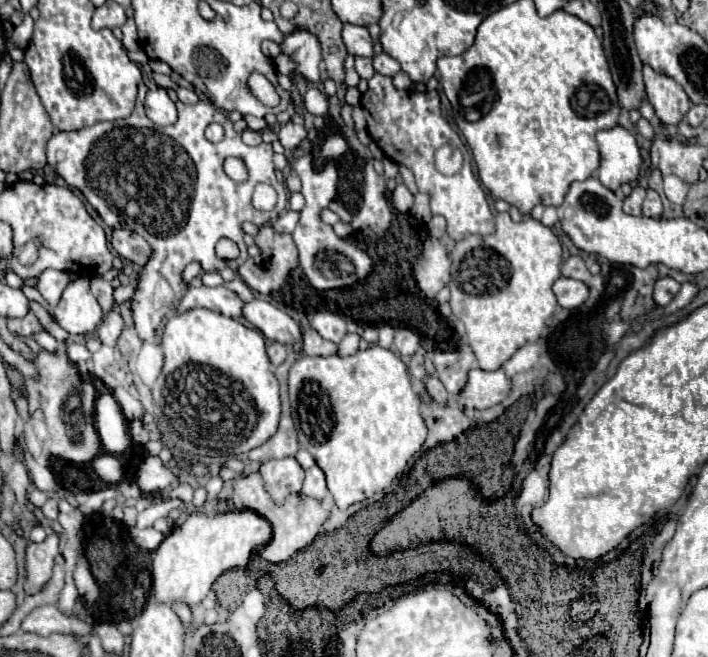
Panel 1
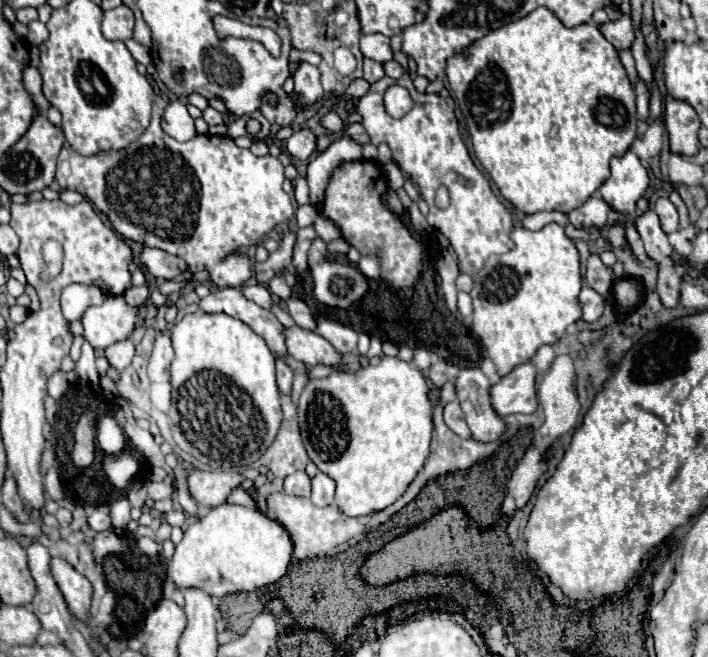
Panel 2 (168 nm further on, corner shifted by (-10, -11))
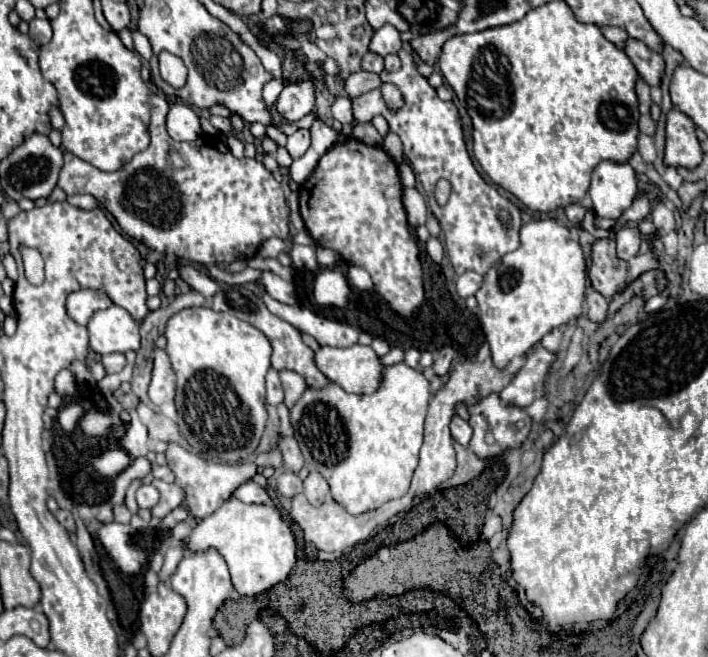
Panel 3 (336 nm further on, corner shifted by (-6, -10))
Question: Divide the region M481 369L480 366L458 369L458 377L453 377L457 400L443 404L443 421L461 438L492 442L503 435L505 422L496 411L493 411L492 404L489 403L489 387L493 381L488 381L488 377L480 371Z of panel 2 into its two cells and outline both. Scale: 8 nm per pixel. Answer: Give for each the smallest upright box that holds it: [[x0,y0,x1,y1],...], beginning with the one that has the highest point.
[[453,366,505,442],[443,400,471,440]]

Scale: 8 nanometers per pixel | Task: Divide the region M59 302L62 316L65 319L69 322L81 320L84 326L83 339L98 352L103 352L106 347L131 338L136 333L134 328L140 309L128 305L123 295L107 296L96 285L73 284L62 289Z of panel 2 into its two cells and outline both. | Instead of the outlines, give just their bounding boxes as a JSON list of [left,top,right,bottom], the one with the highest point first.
[[59,285,107,322],[81,295,139,352]]

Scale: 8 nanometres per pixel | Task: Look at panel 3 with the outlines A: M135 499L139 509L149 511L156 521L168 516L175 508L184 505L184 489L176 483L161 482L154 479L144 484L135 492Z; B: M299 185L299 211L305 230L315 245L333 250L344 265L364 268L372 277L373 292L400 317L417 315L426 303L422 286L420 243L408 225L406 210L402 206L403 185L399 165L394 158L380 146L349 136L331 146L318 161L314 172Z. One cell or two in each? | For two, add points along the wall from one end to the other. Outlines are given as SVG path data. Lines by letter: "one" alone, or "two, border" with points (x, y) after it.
A: two, border (149, 483), (157, 489), (159, 496), (156, 503), (148, 510)
B: one

